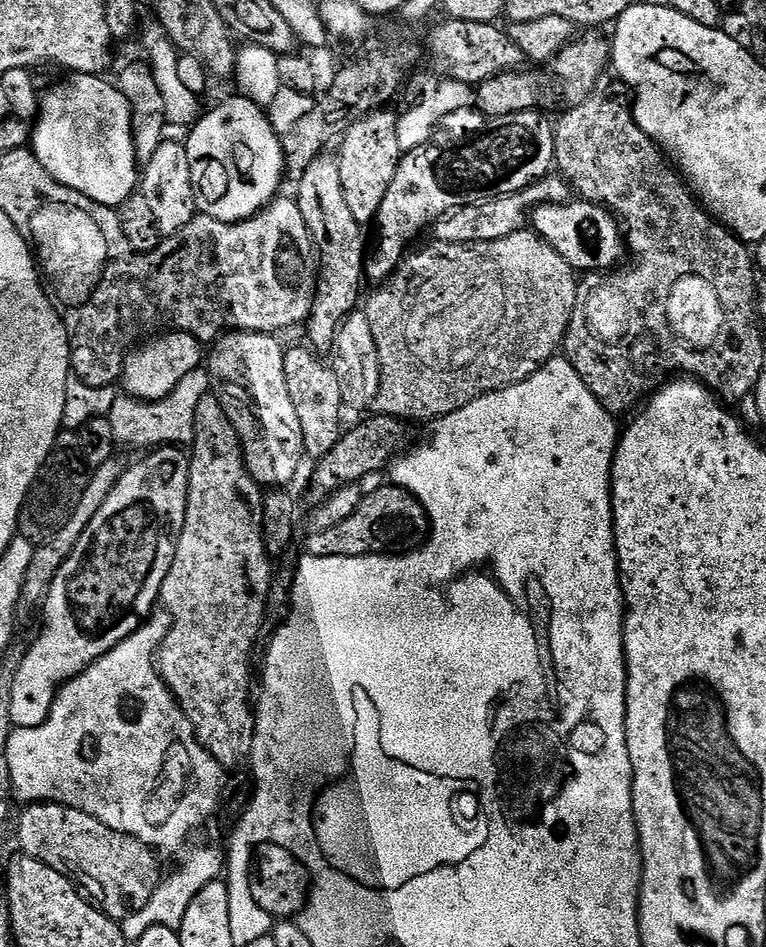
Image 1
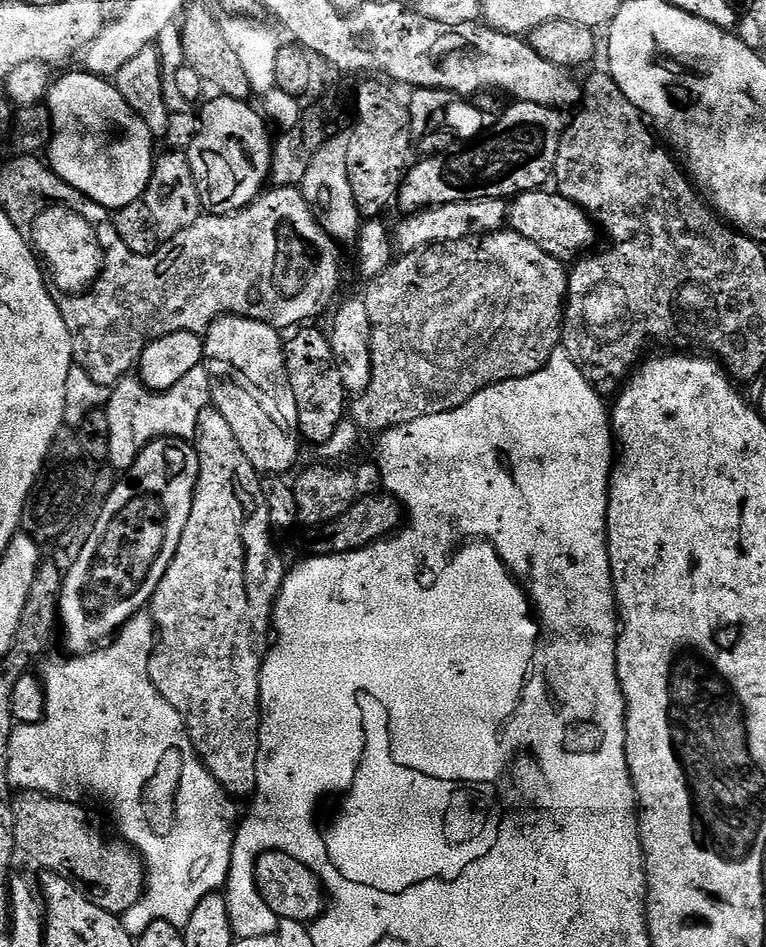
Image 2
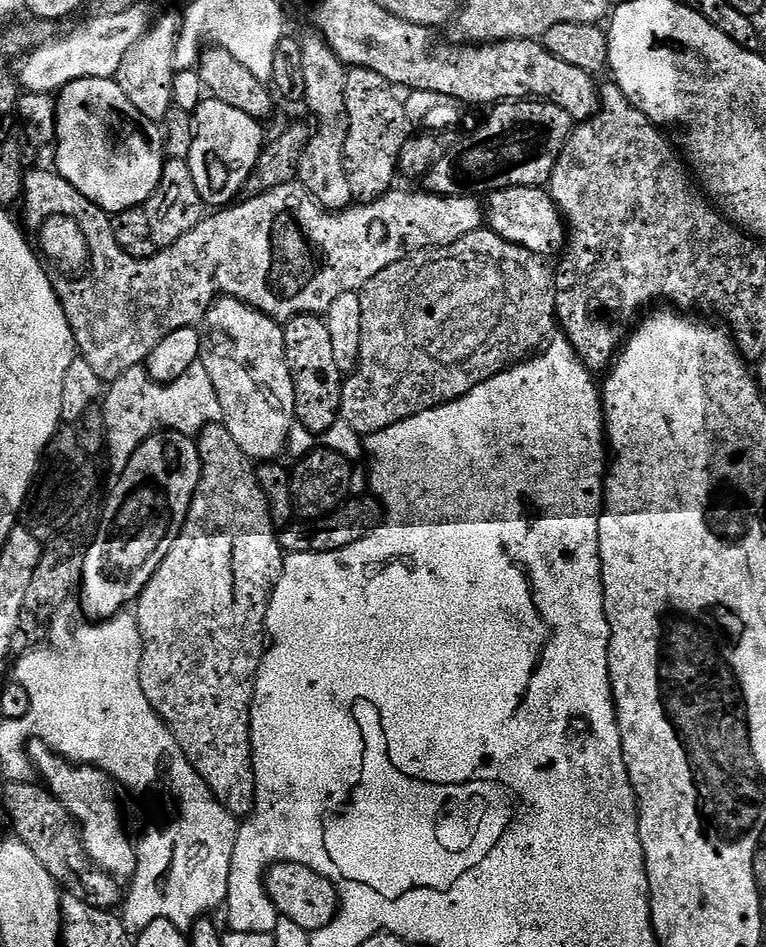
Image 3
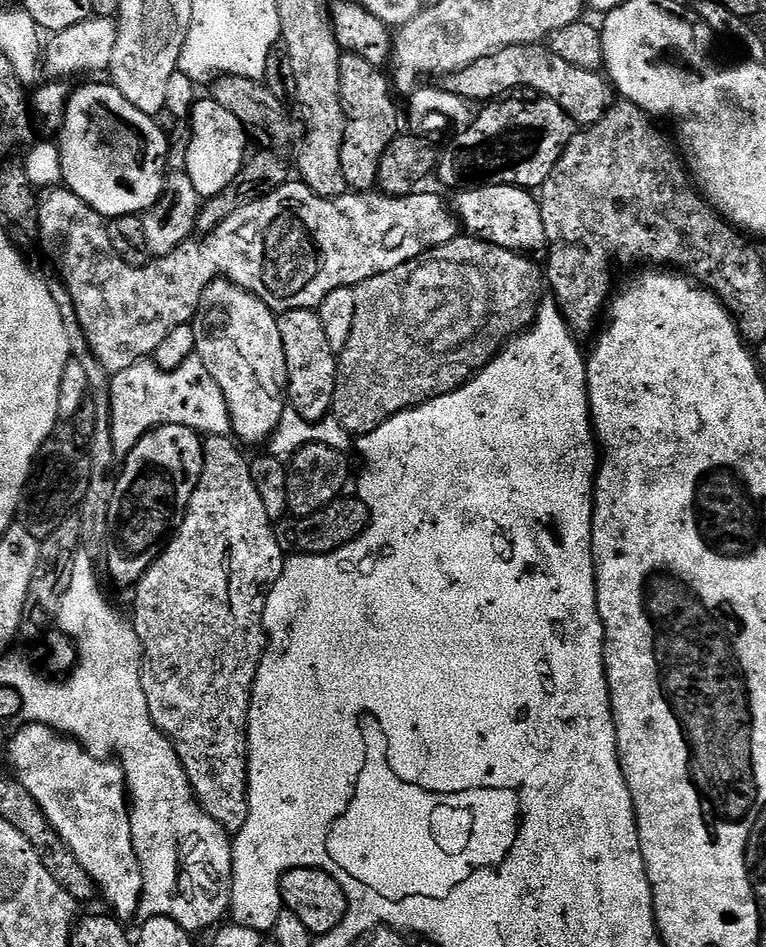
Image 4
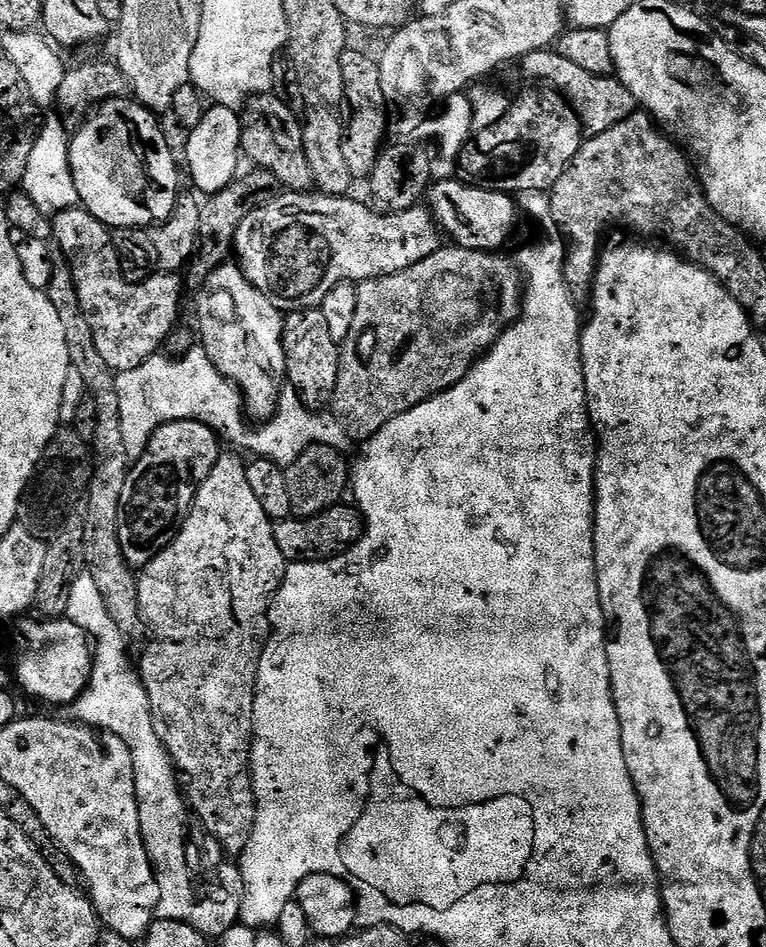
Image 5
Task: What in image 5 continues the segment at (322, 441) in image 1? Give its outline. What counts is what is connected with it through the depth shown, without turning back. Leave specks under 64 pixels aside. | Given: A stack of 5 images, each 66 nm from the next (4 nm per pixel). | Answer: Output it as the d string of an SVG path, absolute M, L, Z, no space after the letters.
M292 310L283 317L280 342L284 347L283 375L288 375L291 391L307 408L320 410L331 401L336 388L336 368L340 364L340 348L332 337L328 323L318 310Z

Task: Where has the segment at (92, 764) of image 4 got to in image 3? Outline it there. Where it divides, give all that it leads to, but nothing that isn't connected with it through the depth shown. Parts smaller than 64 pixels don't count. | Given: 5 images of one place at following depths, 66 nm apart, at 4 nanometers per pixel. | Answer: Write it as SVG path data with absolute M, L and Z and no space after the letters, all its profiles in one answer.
M32 740L27 749L35 775L41 776L39 779L43 787L55 796L80 829L79 839L84 843L88 859L101 872L108 873L114 879L131 881L136 875L136 845L124 825L124 812L120 809L120 800L116 797L118 788L112 777L101 768L90 768L65 760L50 745L40 740Z

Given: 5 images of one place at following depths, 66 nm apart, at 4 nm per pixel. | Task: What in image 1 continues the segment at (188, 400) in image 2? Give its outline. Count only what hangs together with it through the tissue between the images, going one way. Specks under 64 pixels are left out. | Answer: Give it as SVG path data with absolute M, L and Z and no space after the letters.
M198 367L166 398L161 400L136 400L127 394L117 395L106 419L112 423L117 445L128 448L155 450L161 446L188 446L196 438L198 404L210 392L210 377L203 367Z

